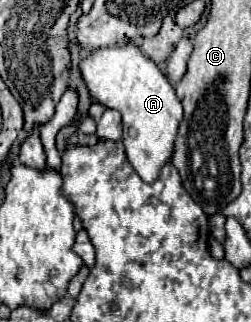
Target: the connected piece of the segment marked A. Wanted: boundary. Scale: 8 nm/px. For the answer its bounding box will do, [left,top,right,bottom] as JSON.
[81,43,183,183]

